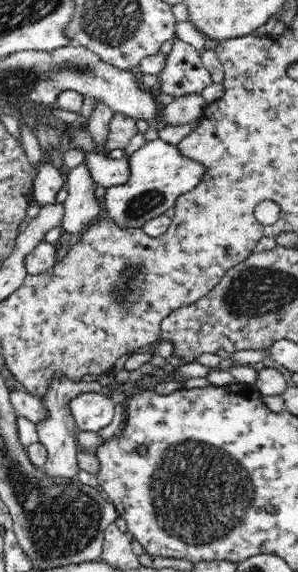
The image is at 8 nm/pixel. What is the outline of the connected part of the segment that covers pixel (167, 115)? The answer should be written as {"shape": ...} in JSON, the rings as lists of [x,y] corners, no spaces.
{"shape":[[[190,94],[175,98],[169,105],[163,106],[158,121],[159,126],[180,127],[191,121],[198,121],[205,111],[208,103],[201,94]]]}

